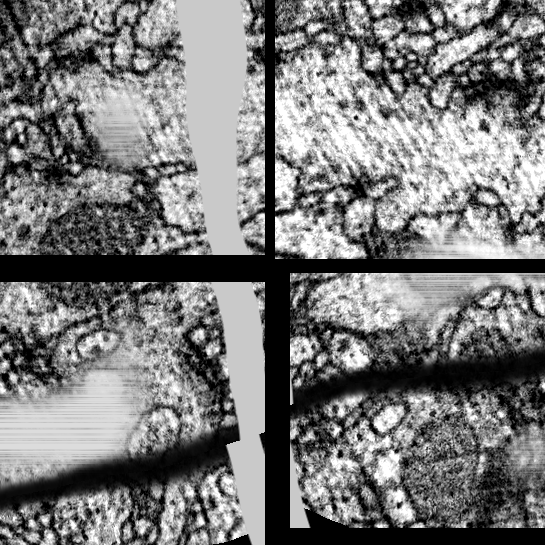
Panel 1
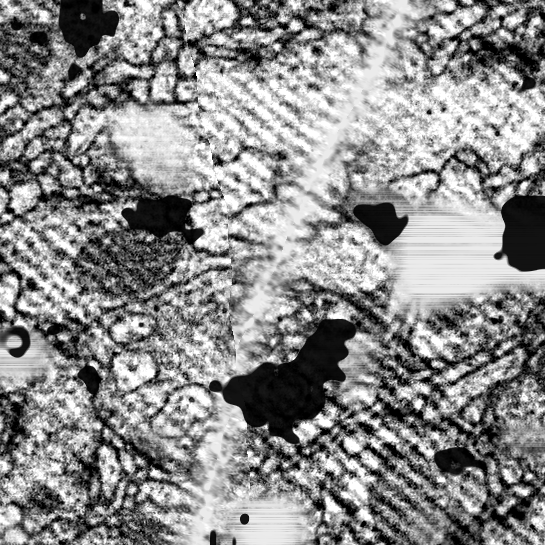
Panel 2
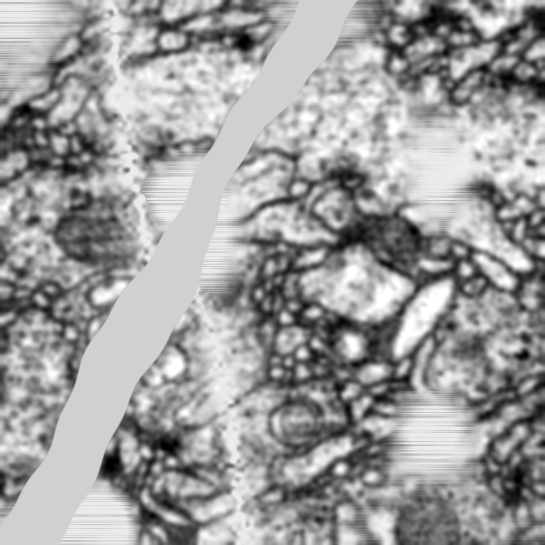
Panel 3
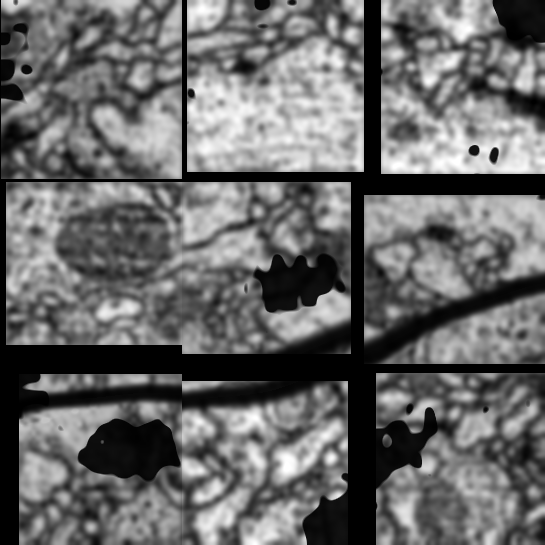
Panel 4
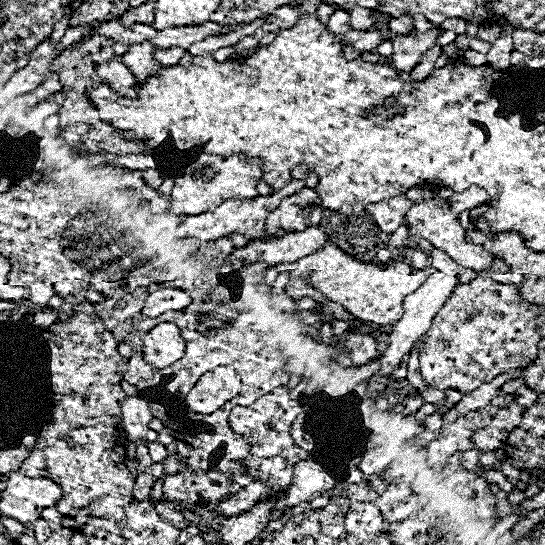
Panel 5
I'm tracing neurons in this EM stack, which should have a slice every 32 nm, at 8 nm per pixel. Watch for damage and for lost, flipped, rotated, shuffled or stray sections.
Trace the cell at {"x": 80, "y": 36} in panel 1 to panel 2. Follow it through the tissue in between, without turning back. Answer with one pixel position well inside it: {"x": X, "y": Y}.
{"x": 119, "y": 70}

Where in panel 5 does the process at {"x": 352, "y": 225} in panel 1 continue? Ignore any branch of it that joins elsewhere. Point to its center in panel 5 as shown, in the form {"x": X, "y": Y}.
{"x": 296, "y": 213}

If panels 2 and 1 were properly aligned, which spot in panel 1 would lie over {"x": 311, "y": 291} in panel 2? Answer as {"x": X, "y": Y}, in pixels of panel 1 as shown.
{"x": 331, "y": 330}

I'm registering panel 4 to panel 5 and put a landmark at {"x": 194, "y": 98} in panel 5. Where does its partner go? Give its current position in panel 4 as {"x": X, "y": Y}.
{"x": 204, "y": 112}

